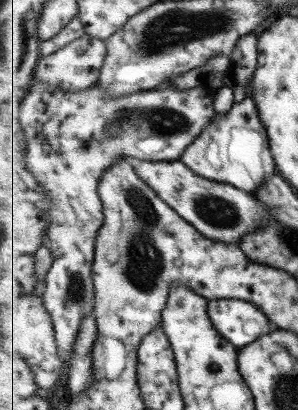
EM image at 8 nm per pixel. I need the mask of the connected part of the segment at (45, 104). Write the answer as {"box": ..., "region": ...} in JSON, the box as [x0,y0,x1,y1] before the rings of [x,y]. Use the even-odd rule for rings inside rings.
{"box":[18,82,217,382],"region":[[[35,82],[28,95],[20,103],[20,111],[22,111],[22,113],[18,113],[18,117],[20,117],[21,126],[25,131],[26,141],[28,141],[26,166],[28,166],[28,171],[36,177],[41,188],[44,190],[44,193],[47,195],[47,199],[49,199],[47,201],[47,203],[49,203],[48,205],[46,205],[46,203],[42,204],[42,202],[39,203],[40,206],[47,208],[47,212],[50,214],[49,227],[43,245],[51,250],[54,258],[52,267],[49,269],[47,275],[47,286],[45,287],[43,298],[46,309],[49,310],[50,315],[53,317],[59,352],[61,353],[62,361],[64,361],[64,369],[67,375],[65,382],[68,381],[68,374],[70,373],[70,369],[73,368],[73,353],[76,352],[77,337],[80,336],[82,320],[85,319],[86,315],[93,315],[94,313],[95,281],[93,280],[93,265],[96,256],[98,232],[101,231],[101,227],[105,223],[105,213],[103,212],[103,203],[101,200],[101,193],[99,192],[102,176],[106,173],[106,170],[112,168],[121,157],[132,157],[137,161],[181,160],[181,157],[185,155],[185,151],[189,148],[189,145],[192,145],[194,140],[198,139],[199,135],[216,117],[217,110],[215,109],[214,100],[214,91],[208,89],[208,87],[179,90],[170,86],[163,90],[154,88],[141,92],[132,92],[131,94],[115,98],[114,96],[109,96],[107,91],[102,86],[99,86],[98,83],[90,88],[83,89],[80,92],[62,92],[51,88],[48,84]]]}

